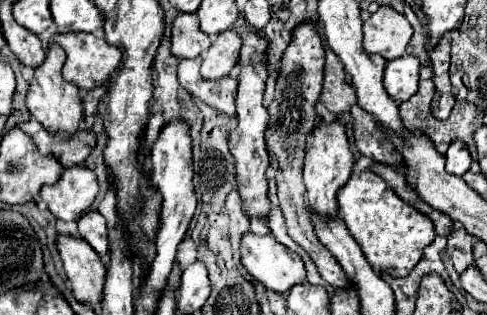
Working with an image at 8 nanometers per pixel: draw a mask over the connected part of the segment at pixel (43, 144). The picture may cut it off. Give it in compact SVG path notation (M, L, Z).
M42 128L32 136L32 140L38 146L40 154L54 156L64 168L84 162L96 144L94 134L88 130L76 132L76 136L72 136L70 140L58 140L58 136L50 136L50 132Z

